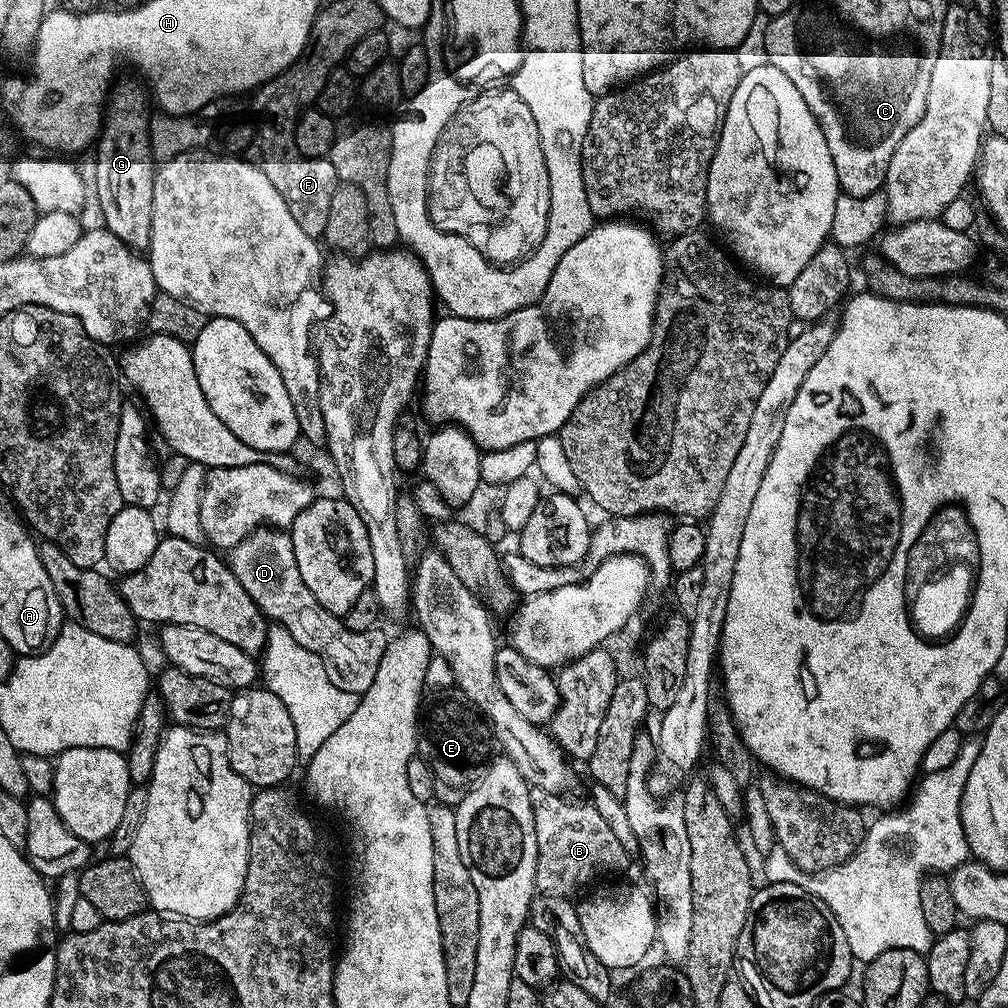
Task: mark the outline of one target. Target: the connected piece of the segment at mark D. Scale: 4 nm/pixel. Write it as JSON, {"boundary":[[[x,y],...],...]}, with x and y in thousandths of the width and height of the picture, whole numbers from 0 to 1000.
{"boundary":[[[269,522],[255,524],[225,549],[224,559],[232,573],[240,577],[240,585],[248,589],[263,612],[284,624],[296,641],[304,641],[304,645],[312,648],[336,683],[360,688],[367,677],[371,677],[371,669],[375,669],[375,657],[379,657],[386,632],[380,631],[376,622],[349,627],[338,612],[318,601],[315,593],[308,589],[304,577],[300,577],[300,569],[296,569],[292,538],[285,527]]]}

